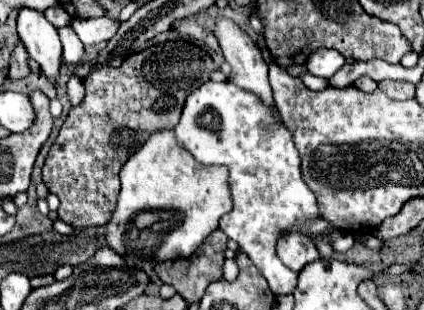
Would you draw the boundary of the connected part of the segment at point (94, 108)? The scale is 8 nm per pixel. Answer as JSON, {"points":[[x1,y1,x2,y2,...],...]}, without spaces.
{"points":[[187,40,151,46,117,68,93,66,83,80,83,102,69,110,43,164,43,182,61,200,59,218,71,226,107,224,119,196,121,166,151,134,175,128,187,96,215,70,211,54]]}

